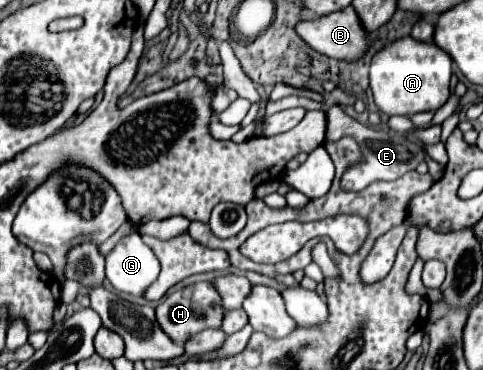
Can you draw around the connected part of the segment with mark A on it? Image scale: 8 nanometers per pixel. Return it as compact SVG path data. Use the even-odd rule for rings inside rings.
M401 37L387 43L373 55L371 61L371 91L375 105L385 115L415 115L423 111L437 111L449 99L451 57L435 43L421 43L413 37Z

